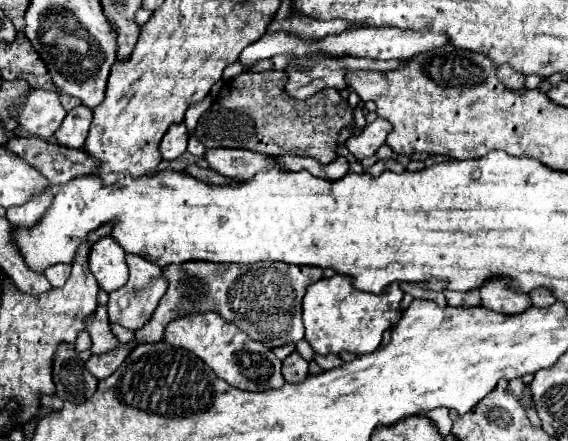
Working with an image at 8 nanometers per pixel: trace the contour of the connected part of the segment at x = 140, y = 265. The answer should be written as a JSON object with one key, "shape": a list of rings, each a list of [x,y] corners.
{"shape":[[[126,254],[126,264],[130,268],[130,278],[122,288],[110,292],[110,300],[108,300],[106,308],[108,308],[110,322],[116,322],[116,324],[120,324],[124,328],[130,328],[130,330],[138,330],[138,328],[142,328],[142,324],[146,320],[150,320],[150,316],[152,316],[154,308],[158,306],[160,298],[164,296],[168,284],[164,280],[162,272],[160,272],[160,266],[152,264],[150,260],[146,260],[142,256]]]}

